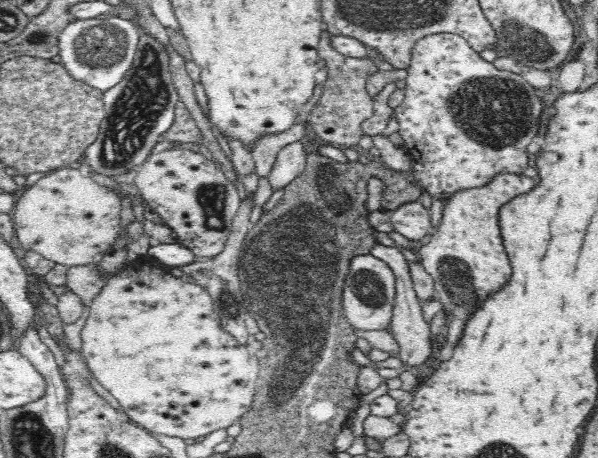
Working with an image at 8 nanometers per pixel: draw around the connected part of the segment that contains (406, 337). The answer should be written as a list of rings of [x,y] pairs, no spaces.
[[[376,243],[371,247],[369,253],[373,257],[377,257],[381,261],[387,263],[394,277],[396,278],[396,294],[394,297],[394,305],[392,311],[392,320],[390,329],[392,329],[392,337],[399,346],[399,359],[403,366],[403,371],[415,372],[415,369],[423,365],[431,356],[433,350],[433,339],[431,339],[431,328],[429,323],[423,318],[421,310],[421,300],[415,292],[410,274],[407,259],[395,248]]]

